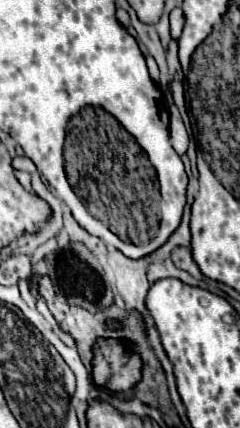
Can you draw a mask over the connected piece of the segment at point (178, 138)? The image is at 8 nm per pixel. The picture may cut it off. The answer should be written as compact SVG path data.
M176 106L170 108L170 142L178 154L184 154L188 150L188 132L184 128L184 122L180 118L180 112Z

